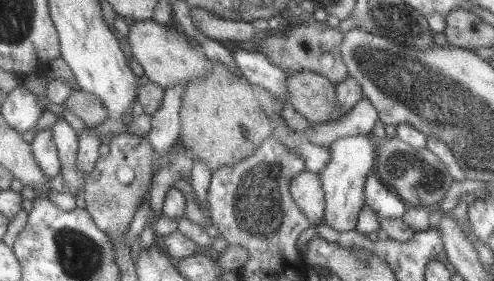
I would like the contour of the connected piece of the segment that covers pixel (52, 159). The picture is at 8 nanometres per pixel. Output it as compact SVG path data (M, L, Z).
M51 128L38 131L31 144L34 157L36 157L38 165L44 169L44 173L50 178L60 175L63 165L56 145L54 131Z

